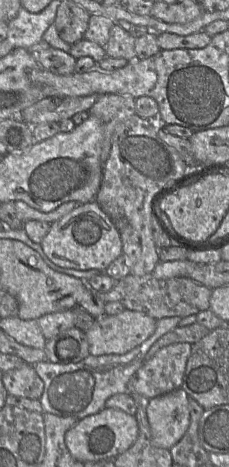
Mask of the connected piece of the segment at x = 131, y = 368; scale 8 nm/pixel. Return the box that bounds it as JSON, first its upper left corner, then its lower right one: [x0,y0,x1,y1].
[33,317,182,420]

